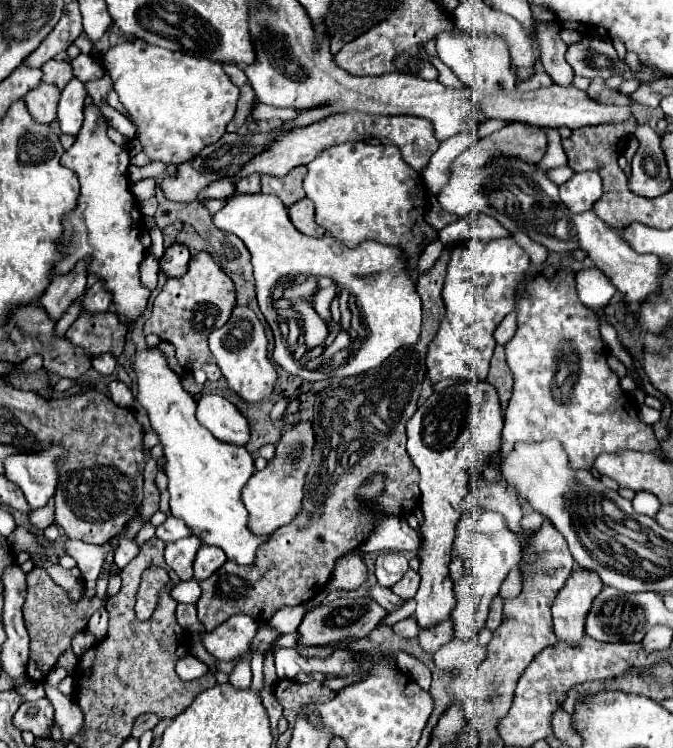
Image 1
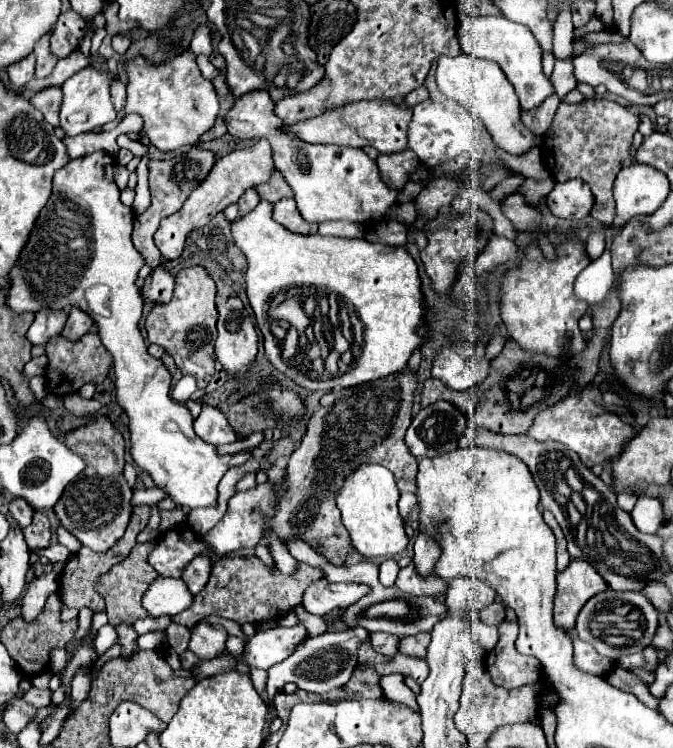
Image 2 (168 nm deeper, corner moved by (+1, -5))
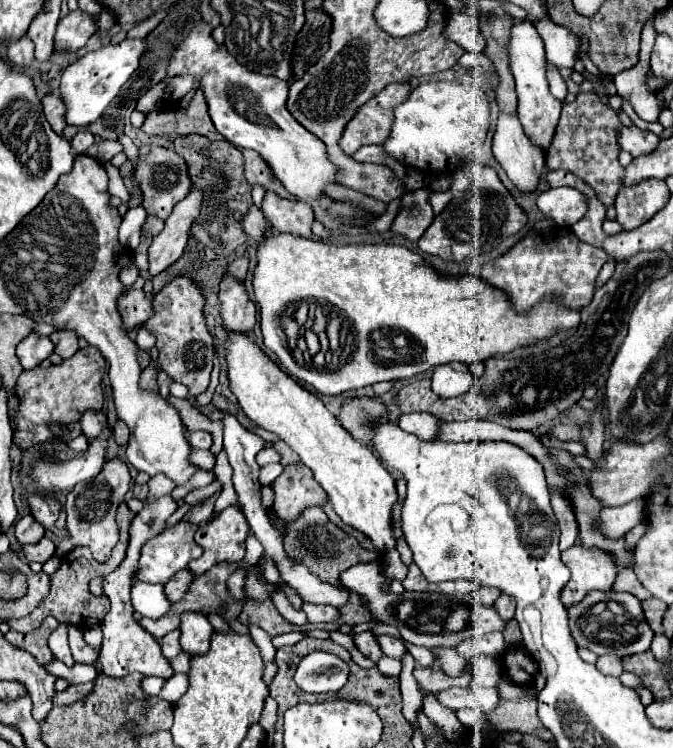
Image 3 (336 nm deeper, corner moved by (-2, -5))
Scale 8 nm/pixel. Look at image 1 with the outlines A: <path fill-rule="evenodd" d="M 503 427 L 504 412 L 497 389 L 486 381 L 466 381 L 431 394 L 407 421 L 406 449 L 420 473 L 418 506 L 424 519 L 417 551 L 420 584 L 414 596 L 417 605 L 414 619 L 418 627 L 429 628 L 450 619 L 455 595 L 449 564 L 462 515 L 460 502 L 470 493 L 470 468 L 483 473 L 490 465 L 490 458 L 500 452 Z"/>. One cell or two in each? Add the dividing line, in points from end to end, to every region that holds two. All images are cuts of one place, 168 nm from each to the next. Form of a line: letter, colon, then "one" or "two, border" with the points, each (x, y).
A: one

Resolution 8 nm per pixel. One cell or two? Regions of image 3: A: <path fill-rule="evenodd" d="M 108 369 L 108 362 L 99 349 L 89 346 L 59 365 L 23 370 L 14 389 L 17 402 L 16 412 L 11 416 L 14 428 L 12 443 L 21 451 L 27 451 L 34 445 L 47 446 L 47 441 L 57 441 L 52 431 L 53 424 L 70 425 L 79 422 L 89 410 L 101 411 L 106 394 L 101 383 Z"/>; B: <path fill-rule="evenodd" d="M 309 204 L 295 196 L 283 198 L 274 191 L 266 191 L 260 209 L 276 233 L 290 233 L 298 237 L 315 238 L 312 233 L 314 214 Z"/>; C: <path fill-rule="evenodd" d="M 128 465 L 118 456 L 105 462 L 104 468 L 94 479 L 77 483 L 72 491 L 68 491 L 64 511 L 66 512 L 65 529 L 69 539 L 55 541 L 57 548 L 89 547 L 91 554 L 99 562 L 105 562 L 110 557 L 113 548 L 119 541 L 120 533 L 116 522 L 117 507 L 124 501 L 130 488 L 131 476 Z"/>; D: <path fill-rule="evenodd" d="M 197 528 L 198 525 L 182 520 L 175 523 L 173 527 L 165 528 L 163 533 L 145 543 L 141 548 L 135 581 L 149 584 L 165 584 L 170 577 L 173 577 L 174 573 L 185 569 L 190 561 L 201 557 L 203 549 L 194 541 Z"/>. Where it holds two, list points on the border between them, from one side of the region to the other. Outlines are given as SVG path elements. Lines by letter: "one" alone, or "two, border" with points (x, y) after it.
A: one
B: one
C: one
D: one

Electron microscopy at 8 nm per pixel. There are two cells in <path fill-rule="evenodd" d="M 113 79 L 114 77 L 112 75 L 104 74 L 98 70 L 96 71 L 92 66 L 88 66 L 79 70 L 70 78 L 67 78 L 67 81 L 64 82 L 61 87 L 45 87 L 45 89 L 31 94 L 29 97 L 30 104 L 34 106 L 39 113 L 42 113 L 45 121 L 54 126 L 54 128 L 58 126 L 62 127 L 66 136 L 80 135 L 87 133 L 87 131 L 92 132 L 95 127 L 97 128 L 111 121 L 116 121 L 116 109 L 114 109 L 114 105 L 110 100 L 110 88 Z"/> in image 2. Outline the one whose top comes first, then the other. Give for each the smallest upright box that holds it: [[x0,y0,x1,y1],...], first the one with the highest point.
[[59,66,116,136],[29,87,63,126]]

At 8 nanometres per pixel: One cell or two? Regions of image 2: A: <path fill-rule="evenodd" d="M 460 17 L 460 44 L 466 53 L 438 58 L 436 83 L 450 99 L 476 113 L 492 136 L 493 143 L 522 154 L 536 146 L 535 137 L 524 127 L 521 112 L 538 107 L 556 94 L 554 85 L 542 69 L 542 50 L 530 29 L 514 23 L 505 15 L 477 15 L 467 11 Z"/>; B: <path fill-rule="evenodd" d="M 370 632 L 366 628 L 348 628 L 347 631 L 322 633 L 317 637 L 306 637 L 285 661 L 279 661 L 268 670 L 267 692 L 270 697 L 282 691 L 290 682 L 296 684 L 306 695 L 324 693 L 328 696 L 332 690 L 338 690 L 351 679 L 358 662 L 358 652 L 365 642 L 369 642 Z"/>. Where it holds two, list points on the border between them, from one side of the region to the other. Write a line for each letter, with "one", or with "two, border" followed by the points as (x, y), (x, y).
A: two, border (466, 53), (468, 52), (480, 58), (491, 59), (499, 66), (513, 87), (522, 110)
B: one

